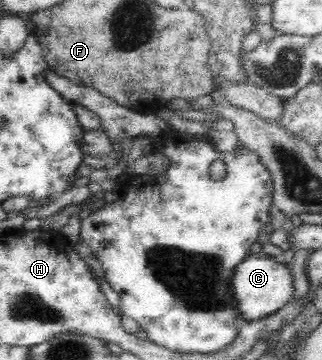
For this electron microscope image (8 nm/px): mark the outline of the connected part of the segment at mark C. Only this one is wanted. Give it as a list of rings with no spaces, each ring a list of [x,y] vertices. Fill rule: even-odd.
[[[266,253],[249,254],[236,267],[233,281],[234,293],[245,320],[252,321],[268,316],[280,310],[290,299],[294,298],[294,278],[281,258],[272,257]]]

